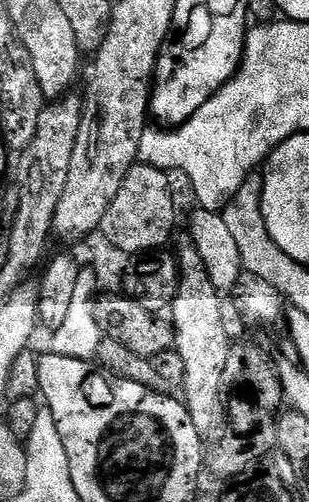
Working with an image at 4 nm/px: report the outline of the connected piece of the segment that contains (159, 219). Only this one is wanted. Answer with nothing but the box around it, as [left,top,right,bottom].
[99,164,173,255]

